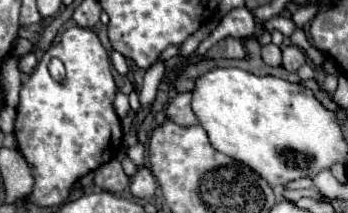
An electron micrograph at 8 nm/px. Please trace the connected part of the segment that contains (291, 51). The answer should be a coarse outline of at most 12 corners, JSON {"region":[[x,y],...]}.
{"region":[[296,45],[282,47],[282,67],[298,71],[306,63],[306,55]]}

